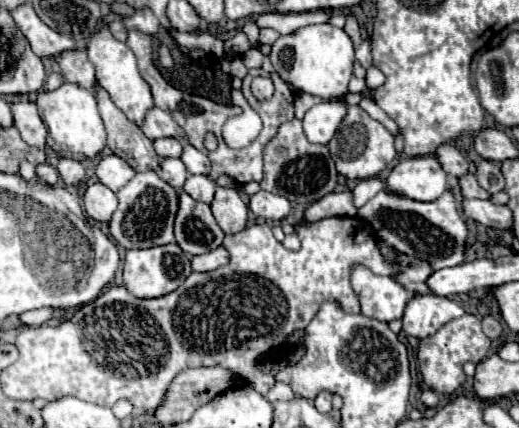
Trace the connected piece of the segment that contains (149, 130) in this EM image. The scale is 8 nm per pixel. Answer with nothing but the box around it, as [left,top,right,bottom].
[141,107,187,143]

